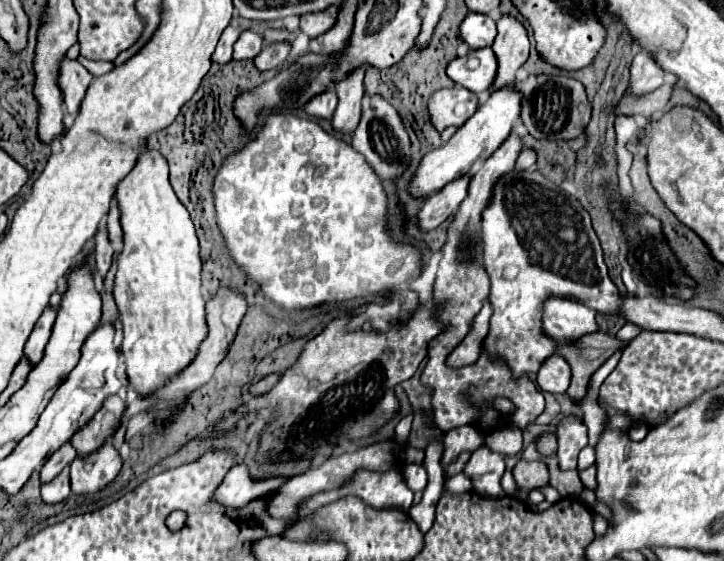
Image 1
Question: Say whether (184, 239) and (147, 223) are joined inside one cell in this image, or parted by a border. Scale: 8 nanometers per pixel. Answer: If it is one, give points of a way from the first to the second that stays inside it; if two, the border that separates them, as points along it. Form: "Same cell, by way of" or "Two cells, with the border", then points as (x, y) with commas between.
Same cell, by way of (166, 223)

